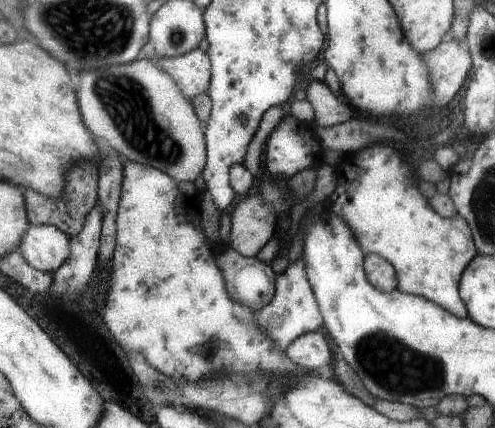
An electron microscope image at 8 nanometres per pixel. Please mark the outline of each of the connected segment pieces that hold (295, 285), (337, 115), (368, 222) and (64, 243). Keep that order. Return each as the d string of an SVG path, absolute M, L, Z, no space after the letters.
M300 258L295 264L286 268L282 275L277 275L275 296L273 300L256 311L257 324L262 329L268 330L269 340L282 352L286 351L298 336L311 331L321 330L324 324L324 316L320 312L317 298L309 284L305 261Z
M314 80L306 90L307 99L314 108L314 125L332 127L352 118L353 106L342 93L334 94L323 81Z
M370 145L360 151L348 152L334 168L338 183L336 190L326 200L326 206L330 206L332 212L347 222L366 254L382 256L393 265L397 274L397 290L433 301L453 316L469 317L468 306L460 296L461 277L478 255L468 222L459 213L445 218L428 206L424 196L412 184L414 174L388 146Z
M32 224L20 250L34 268L57 272L69 260L72 238L55 225Z

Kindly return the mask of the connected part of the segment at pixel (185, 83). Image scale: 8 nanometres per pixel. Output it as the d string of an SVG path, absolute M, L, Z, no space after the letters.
M199 48L176 57L159 58L158 64L177 82L178 89L192 100L196 95L208 92L212 80L212 60Z

